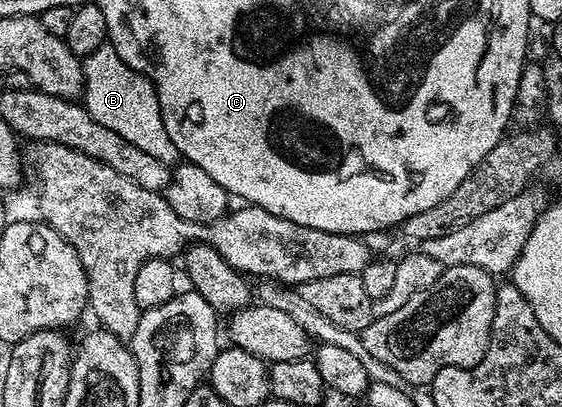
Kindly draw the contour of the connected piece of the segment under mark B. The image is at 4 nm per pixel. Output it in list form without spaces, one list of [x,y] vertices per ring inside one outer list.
[[[107,45],[85,56],[82,82],[86,111],[93,119],[100,121],[100,125],[112,129],[112,133],[120,133],[124,141],[136,145],[136,149],[144,149],[144,153],[156,157],[156,161],[164,161],[167,165],[179,162],[178,149],[172,137],[168,137],[168,129],[164,129],[158,90],[145,75],[122,60],[121,51]]]

